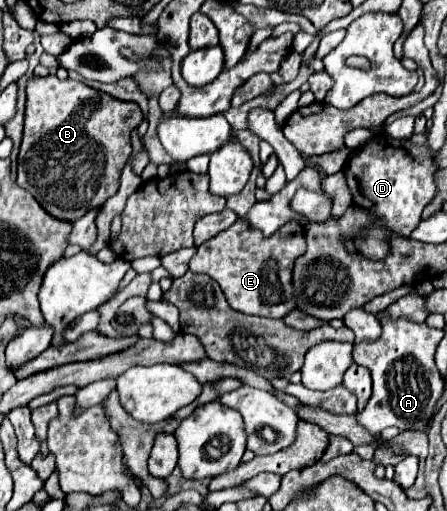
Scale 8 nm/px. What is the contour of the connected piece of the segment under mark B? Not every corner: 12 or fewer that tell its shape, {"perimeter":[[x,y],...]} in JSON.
{"perimeter":[[31,76],[17,184],[75,222],[117,190],[137,104]]}

